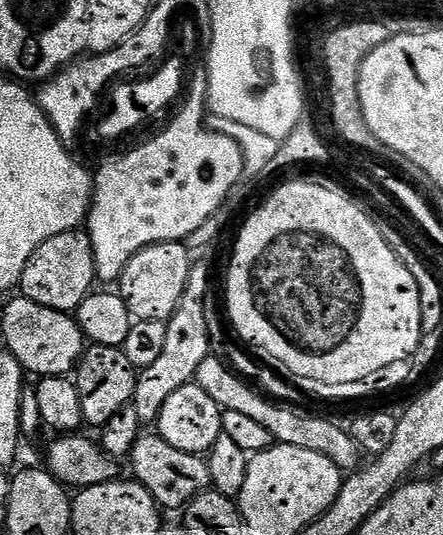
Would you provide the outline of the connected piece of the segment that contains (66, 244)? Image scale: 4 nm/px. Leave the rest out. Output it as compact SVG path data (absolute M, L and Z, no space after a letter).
M73 230L49 237L49 241L36 249L25 265L18 290L22 298L37 301L37 305L74 313L92 294L94 283L97 283L97 276L91 262L91 243L86 234Z

